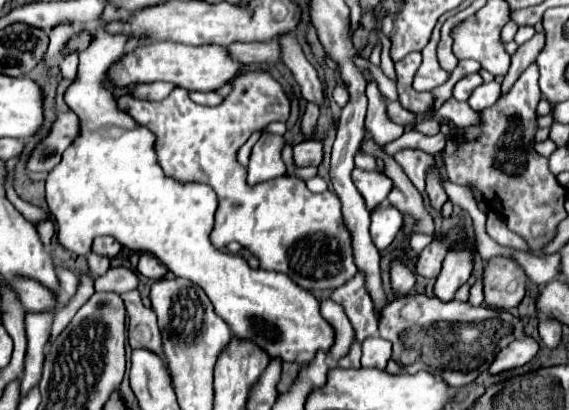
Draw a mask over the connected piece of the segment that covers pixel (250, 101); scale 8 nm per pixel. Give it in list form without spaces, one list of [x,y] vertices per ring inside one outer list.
[[[262,69],[241,72],[229,83],[232,85],[232,91],[224,97],[218,107],[212,109],[194,103],[188,97],[186,89],[174,89],[174,93],[170,93],[170,97],[164,101],[144,101],[126,93],[118,99],[118,109],[128,113],[138,125],[150,129],[156,135],[154,149],[158,155],[158,165],[162,167],[166,177],[172,177],[176,181],[208,183],[214,189],[214,193],[218,195],[218,211],[214,229],[210,233],[210,241],[216,249],[222,251],[228,243],[236,241],[260,261],[262,269],[284,273],[306,291],[336,289],[344,285],[344,281],[348,281],[358,271],[358,267],[350,251],[350,231],[344,225],[338,195],[330,191],[310,193],[306,189],[306,183],[292,175],[282,175],[264,183],[248,185],[246,167],[236,161],[238,149],[248,141],[248,135],[252,135],[256,127],[254,121],[259,121],[259,130],[273,121],[286,121],[291,110],[290,99],[284,95],[280,83],[268,71]]]

